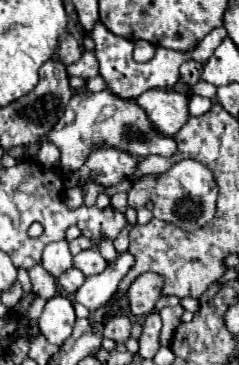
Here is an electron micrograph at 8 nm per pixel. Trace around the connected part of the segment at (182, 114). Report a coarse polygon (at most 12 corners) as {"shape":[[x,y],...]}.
{"shape":[[150,89],[136,101],[172,137],[188,119],[188,97]]}

